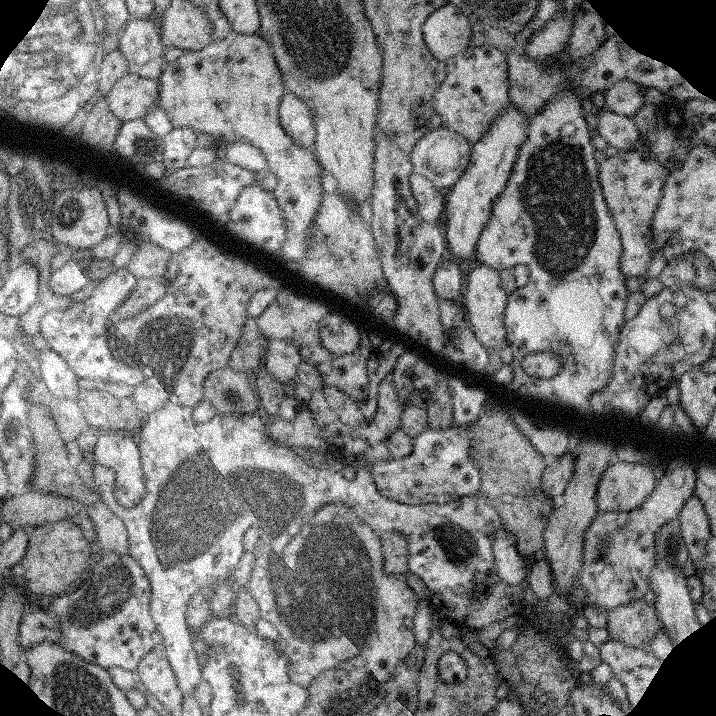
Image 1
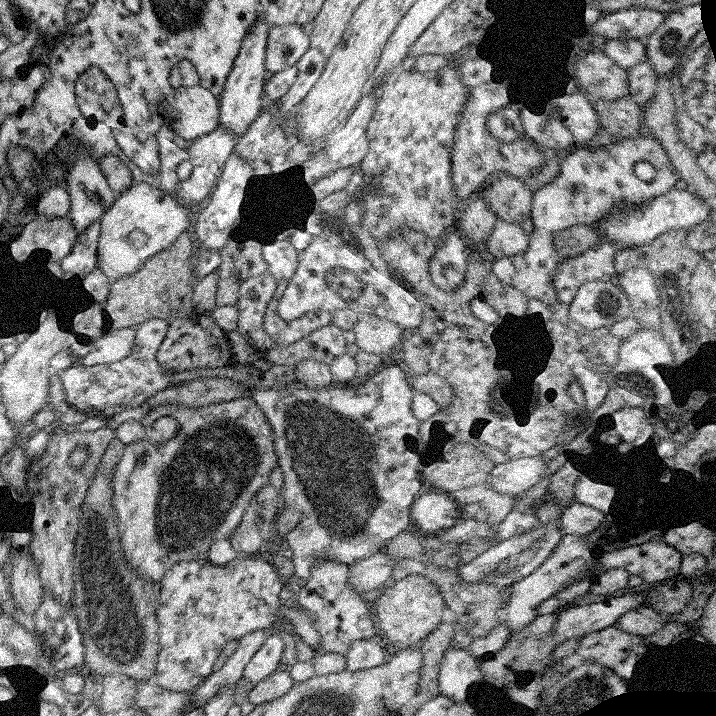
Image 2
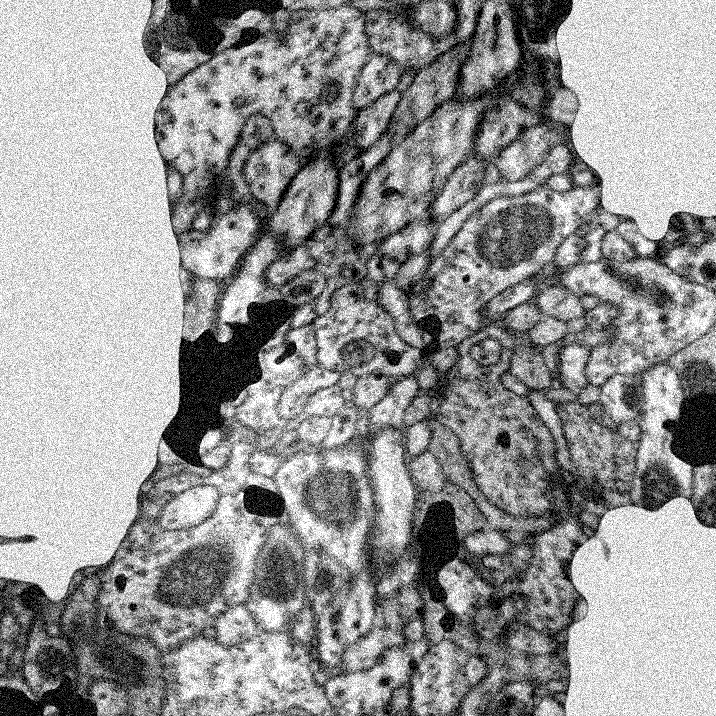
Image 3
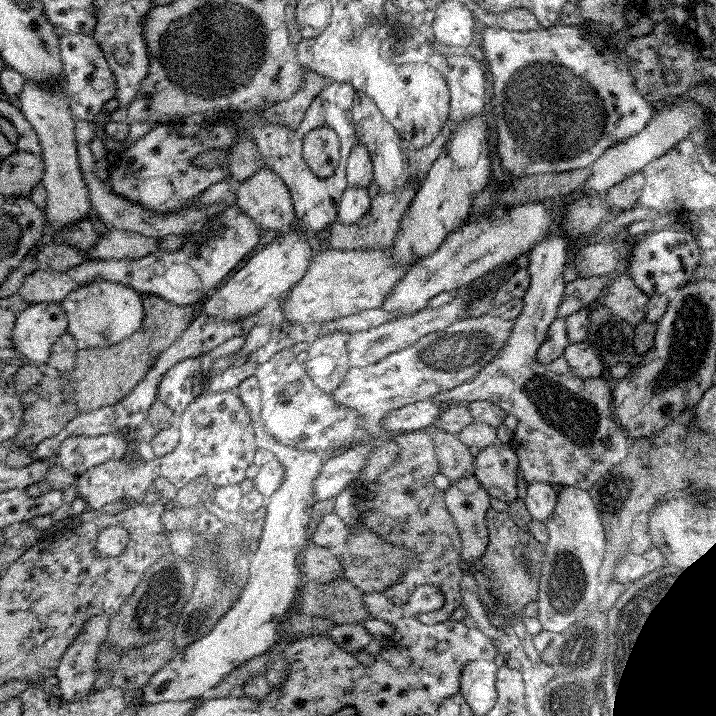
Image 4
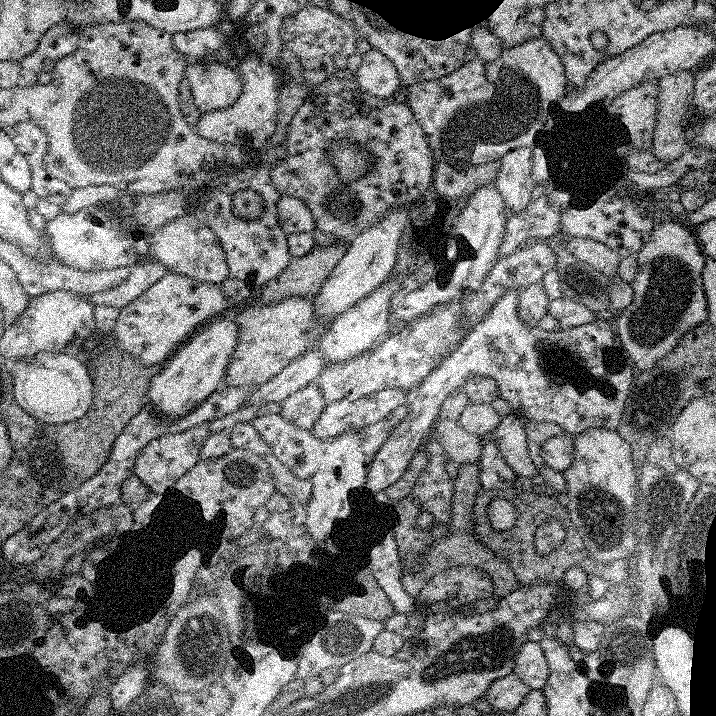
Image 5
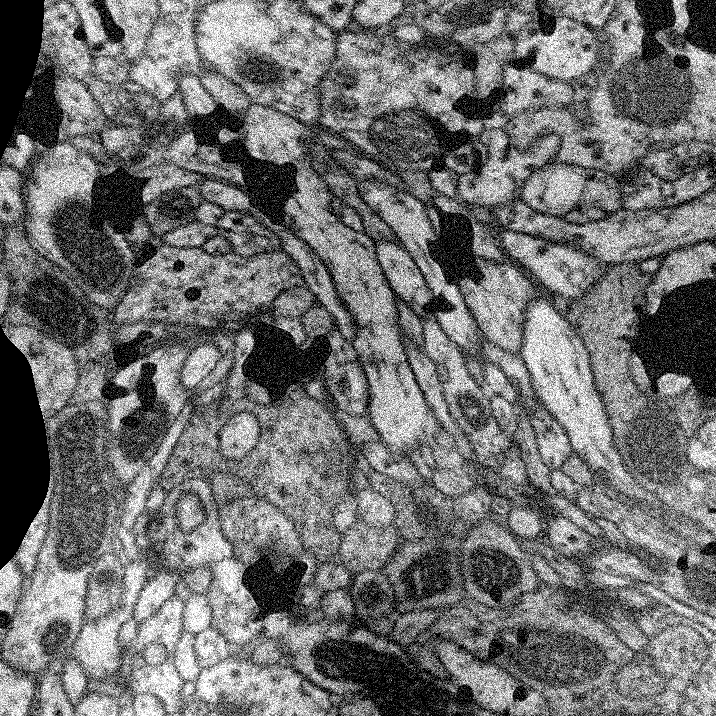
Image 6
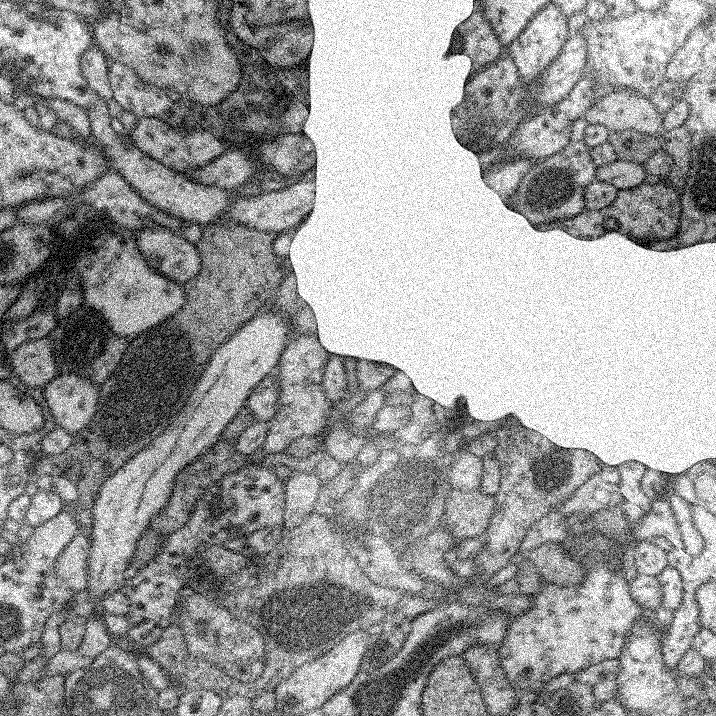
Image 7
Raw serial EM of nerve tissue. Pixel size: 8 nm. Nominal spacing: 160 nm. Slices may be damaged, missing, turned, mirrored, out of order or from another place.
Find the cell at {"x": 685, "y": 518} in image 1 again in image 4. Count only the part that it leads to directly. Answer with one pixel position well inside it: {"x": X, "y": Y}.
{"x": 206, "y": 260}

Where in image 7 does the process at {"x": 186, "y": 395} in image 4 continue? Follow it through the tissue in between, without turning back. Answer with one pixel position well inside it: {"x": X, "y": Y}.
{"x": 264, "y": 402}

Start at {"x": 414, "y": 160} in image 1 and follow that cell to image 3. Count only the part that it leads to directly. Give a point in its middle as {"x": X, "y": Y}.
{"x": 379, "y": 77}

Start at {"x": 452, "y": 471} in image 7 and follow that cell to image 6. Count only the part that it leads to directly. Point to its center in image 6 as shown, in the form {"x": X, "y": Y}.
{"x": 373, "y": 509}

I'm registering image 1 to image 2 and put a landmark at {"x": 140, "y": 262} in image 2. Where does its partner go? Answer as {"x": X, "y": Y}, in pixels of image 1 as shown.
{"x": 532, "y": 427}

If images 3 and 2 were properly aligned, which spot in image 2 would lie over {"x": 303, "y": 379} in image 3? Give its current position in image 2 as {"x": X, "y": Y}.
{"x": 292, "y": 304}

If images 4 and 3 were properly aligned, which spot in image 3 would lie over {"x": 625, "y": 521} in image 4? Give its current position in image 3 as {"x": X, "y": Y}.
{"x": 711, "y": 381}

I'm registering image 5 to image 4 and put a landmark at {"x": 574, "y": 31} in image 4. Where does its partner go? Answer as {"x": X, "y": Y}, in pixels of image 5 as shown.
{"x": 491, "y": 52}

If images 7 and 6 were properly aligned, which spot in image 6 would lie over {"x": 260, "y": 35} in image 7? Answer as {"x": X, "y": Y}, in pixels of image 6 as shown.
{"x": 559, "y": 99}

